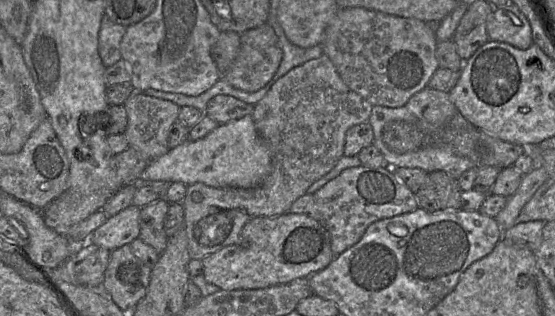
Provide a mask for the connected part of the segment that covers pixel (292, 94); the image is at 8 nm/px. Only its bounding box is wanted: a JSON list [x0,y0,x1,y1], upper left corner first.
[182,54,373,259]

